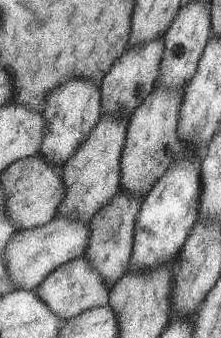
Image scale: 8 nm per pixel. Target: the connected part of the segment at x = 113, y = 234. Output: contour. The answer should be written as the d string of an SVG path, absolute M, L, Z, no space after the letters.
M119 189L111 199L105 202L88 221L88 242L83 257L90 268L96 272L103 287L107 291L111 286L127 273L128 261L133 245L134 221L137 217L141 201L128 192Z

